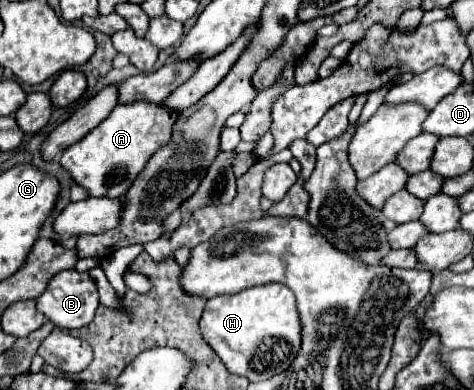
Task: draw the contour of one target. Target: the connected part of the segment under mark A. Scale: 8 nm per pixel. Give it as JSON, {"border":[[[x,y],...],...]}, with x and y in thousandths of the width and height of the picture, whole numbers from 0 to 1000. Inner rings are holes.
{"border":[[[283,259],[253,264],[241,285],[177,356],[139,377],[127,418],[148,438],[156,464],[190,490],[190,500],[232,500],[257,505],[274,485],[274,469],[291,454],[300,428],[316,413],[316,397],[359,367],[363,326],[376,305],[380,285],[342,285],[333,264],[316,259]]]}

